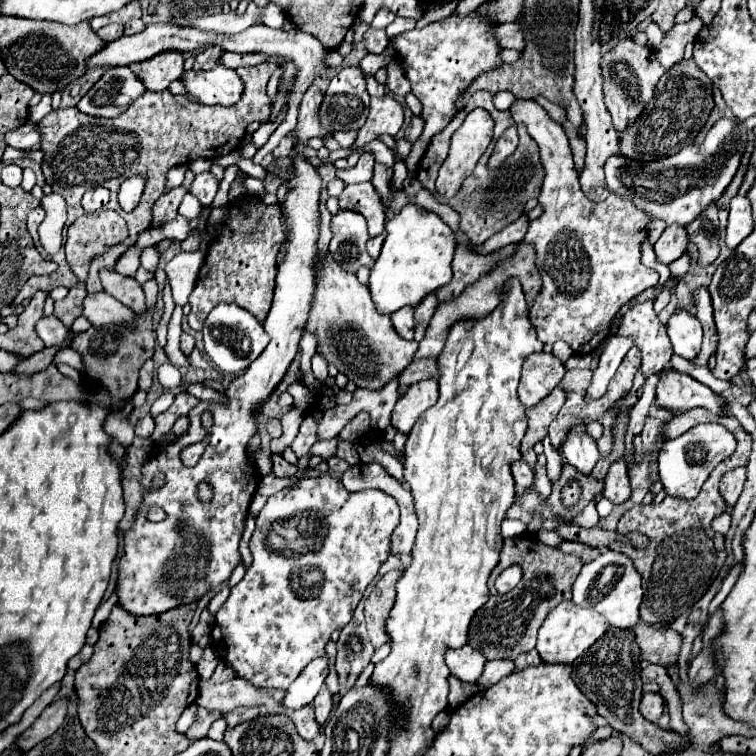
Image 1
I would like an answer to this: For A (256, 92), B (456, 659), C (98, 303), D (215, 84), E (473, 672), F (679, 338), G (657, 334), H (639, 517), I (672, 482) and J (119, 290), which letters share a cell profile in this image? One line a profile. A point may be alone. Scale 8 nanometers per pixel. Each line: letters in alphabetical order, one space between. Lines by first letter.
A
B E
C
D
F
G
H
I
J

